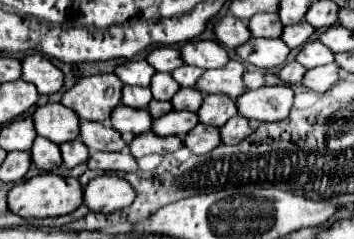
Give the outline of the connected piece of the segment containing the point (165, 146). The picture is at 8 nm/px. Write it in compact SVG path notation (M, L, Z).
M153 131L135 135L133 141L129 143L129 149L131 149L135 159L139 159L143 155L149 155L149 153L159 153L159 155L173 153L173 151L177 151L181 147L183 147L181 137L161 137L161 135L155 135Z

